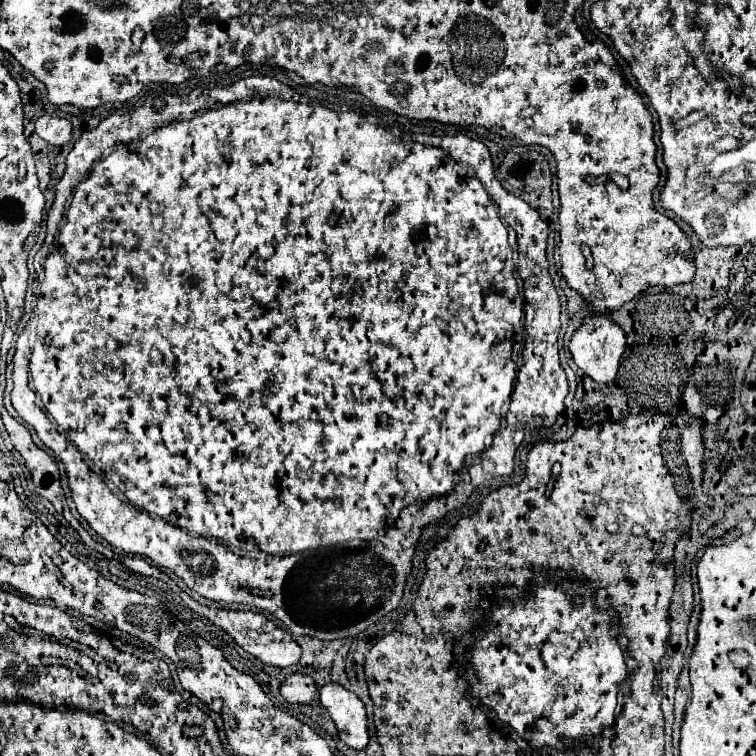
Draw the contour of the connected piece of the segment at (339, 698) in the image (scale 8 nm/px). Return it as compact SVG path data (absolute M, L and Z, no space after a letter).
M327 683L319 691L319 701L327 707L331 719L337 725L339 739L345 745L357 751L369 745L365 705L353 691L337 683Z

